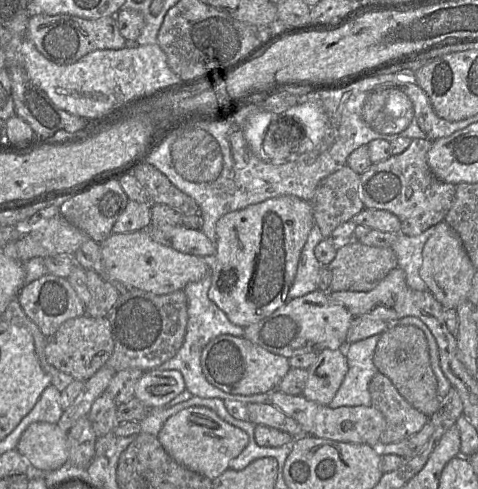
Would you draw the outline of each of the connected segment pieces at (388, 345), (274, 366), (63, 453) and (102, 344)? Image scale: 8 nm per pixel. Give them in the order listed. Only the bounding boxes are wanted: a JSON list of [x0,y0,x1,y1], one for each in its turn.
[[373,325,438,418],[201,335,291,395],[16,422,68,473],[45,314,114,382]]

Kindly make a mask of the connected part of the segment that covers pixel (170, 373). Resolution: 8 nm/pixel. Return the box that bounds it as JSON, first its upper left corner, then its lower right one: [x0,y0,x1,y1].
[134,370,186,408]

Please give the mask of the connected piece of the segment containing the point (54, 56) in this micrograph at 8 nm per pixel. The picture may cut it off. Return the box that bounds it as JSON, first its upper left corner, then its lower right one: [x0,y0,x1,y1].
[27,12,127,65]

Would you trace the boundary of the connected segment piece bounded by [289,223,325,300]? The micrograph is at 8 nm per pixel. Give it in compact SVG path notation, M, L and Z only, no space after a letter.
M315 223L302 249L294 282L289 290L289 300L318 290L322 265L315 257L315 247L325 238Z

